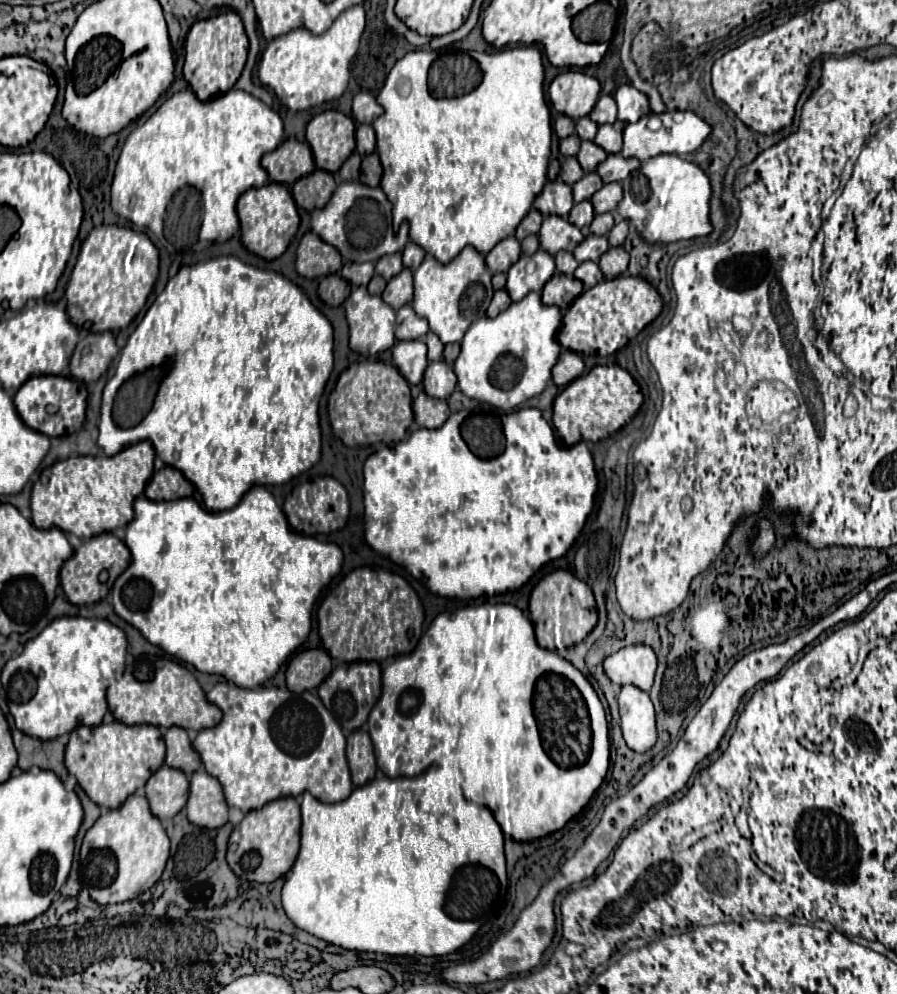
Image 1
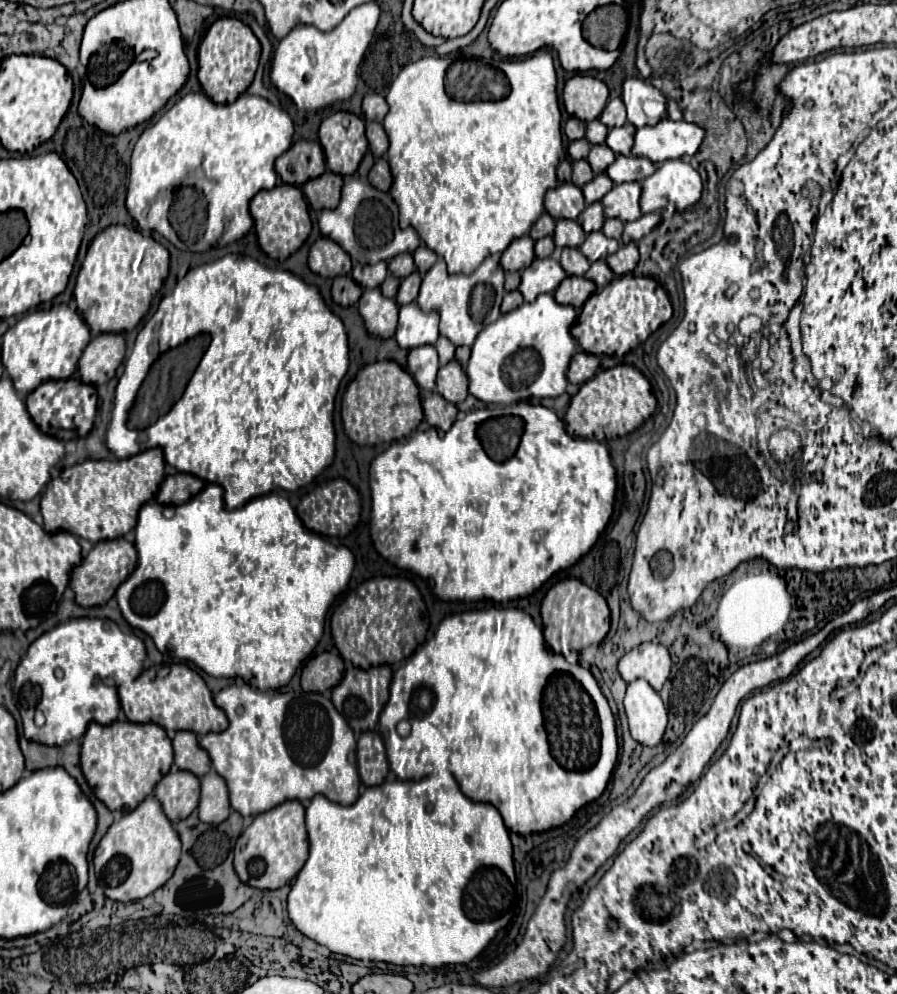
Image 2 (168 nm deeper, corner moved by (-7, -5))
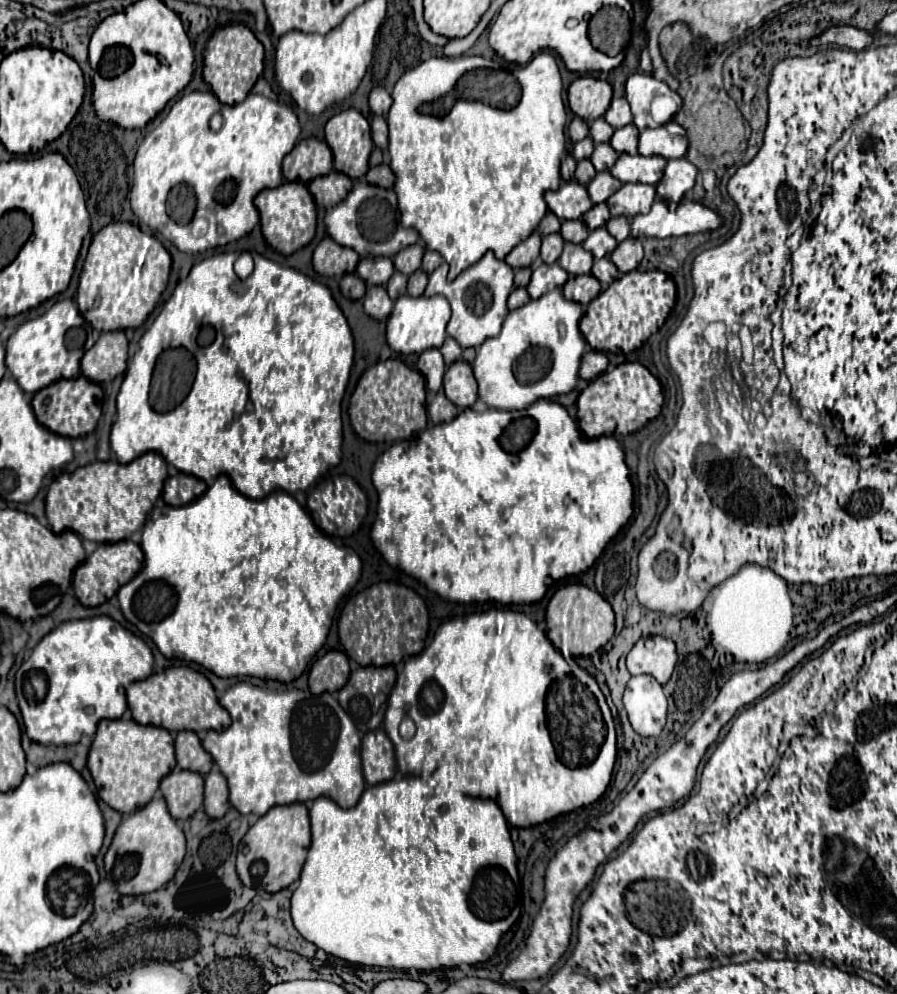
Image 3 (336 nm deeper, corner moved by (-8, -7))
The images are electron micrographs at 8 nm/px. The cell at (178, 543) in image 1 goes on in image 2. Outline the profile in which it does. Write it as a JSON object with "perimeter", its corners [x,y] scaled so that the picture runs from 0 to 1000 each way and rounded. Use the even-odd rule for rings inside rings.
{"perimeter":[[[231,487],[226,491],[226,495],[222,495],[222,499],[217,499],[208,507],[200,507],[200,509],[182,509],[175,505],[162,507],[155,515],[155,525],[151,531],[151,551],[153,551],[153,559],[155,559],[153,571],[130,592],[130,598],[128,598],[137,622],[148,632],[155,632],[162,638],[166,638],[177,656],[182,656],[182,658],[186,656],[191,660],[197,660],[200,664],[215,666],[220,672],[224,672],[233,680],[249,680],[249,682],[266,680],[287,694],[315,692],[324,684],[329,674],[347,660],[347,656],[351,654],[351,650],[360,638],[365,612],[369,610],[373,600],[382,592],[388,591],[389,581],[391,581],[391,575],[396,569],[396,561],[394,561],[391,553],[385,549],[371,549],[365,541],[342,533],[338,529],[338,525],[331,521],[329,513],[324,511],[320,501],[315,501],[311,497],[295,497],[295,499],[289,499],[289,501],[275,505],[271,511],[253,515],[251,507],[249,507],[249,493],[242,487]]]}

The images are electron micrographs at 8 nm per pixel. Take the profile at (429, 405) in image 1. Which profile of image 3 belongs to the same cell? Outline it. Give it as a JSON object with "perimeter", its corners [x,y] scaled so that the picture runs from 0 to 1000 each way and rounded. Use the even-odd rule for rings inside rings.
{"perimeter":[[[491,392],[482,404],[477,406],[477,419],[484,427],[491,427],[491,425],[504,425],[504,421],[508,421],[511,416],[511,410],[495,398],[495,394]]]}

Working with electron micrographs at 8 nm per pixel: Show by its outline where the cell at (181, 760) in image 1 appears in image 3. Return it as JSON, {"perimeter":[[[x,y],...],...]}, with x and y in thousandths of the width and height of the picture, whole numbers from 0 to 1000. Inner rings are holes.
{"perimeter":[[[205,734],[196,740],[196,765],[205,775],[221,777],[230,781],[236,773],[236,761],[225,753],[225,746],[219,736]]]}

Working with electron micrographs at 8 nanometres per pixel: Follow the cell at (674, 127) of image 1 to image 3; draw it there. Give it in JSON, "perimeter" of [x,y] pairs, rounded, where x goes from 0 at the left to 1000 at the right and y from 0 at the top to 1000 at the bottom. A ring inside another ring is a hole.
{"perimeter":[[[751,121],[734,127],[729,131],[718,131],[713,133],[713,143],[711,143],[711,153],[716,157],[740,157],[742,161],[747,159],[763,159],[767,149],[767,139],[765,131],[754,125]]]}

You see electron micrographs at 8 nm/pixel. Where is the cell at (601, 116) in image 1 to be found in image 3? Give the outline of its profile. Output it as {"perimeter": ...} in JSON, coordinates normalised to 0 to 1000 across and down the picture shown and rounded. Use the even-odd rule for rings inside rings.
{"perimeter":[[[687,99],[687,101],[682,101],[678,113],[673,115],[673,121],[676,121],[682,129],[693,129],[693,127],[702,125],[702,123],[705,123],[705,113],[702,113],[700,101],[698,101],[698,99]]]}

